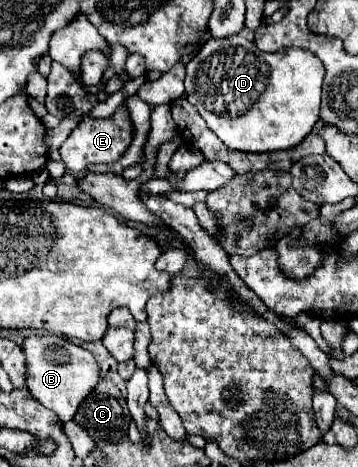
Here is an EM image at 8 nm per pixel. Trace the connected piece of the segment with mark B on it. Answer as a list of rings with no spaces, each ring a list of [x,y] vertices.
[[[29,335],[23,339],[21,345],[25,353],[25,367],[27,367],[27,387],[33,399],[37,399],[43,407],[55,411],[63,423],[73,419],[81,399],[93,391],[99,379],[99,365],[93,355],[59,335]]]

